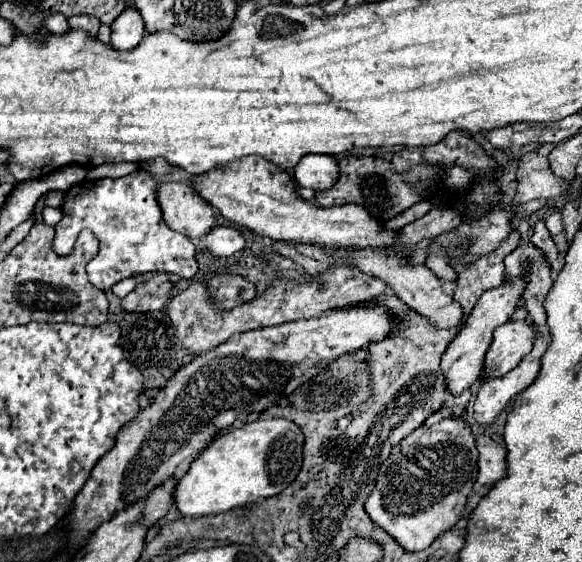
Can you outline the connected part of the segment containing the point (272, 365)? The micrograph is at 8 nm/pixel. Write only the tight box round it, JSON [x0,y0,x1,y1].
[65,304,395,546]

